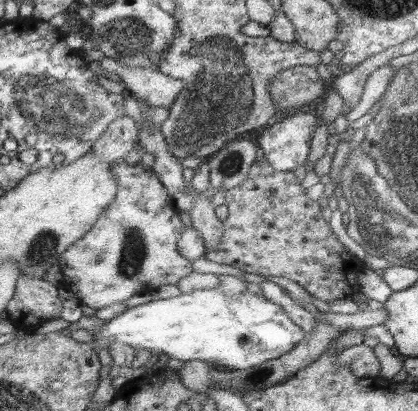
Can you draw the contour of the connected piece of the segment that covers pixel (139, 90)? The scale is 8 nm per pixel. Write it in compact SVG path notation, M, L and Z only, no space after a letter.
M105 57L100 60L100 63L106 71L116 73L123 80L124 87L127 89L128 93L137 99L144 99L151 106L166 107L169 109L172 106L175 96L184 87L184 84L180 79L169 77L168 75L161 73L159 70L144 68L141 66L126 66L112 57Z

